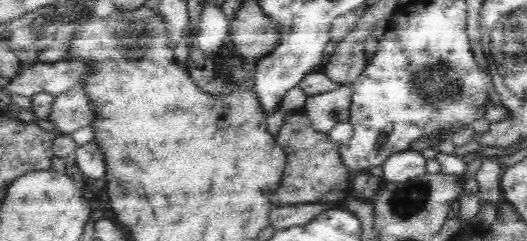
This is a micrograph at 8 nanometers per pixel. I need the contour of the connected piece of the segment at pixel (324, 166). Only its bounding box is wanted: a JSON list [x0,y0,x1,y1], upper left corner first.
[272,116,352,206]

